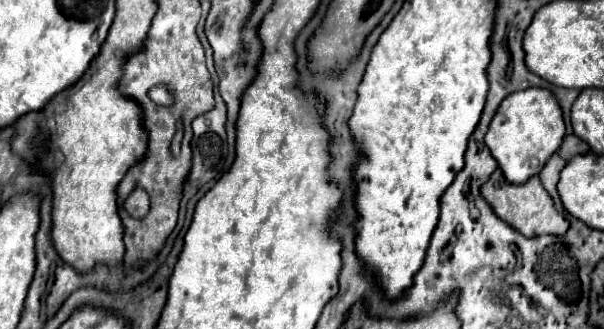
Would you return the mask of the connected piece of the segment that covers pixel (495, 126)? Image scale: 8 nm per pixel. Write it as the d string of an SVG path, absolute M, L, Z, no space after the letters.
M530 87L508 95L500 103L486 133L486 145L490 147L490 153L498 161L506 179L510 183L524 183L544 167L552 153L558 151L564 129L562 107L554 93L550 89Z

